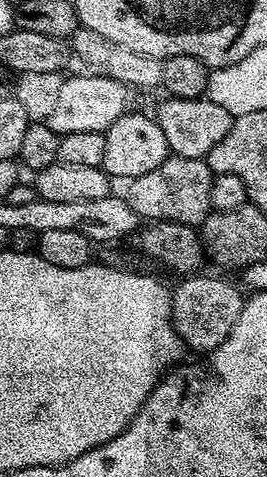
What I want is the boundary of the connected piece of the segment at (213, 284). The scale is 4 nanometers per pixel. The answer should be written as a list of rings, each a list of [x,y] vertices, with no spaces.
[[[206,272],[196,276],[185,276],[181,283],[171,290],[173,303],[171,304],[171,316],[175,332],[181,337],[182,343],[193,350],[208,352],[219,348],[223,340],[235,328],[235,320],[239,320],[239,312],[245,306],[245,298],[225,278],[212,278]]]

